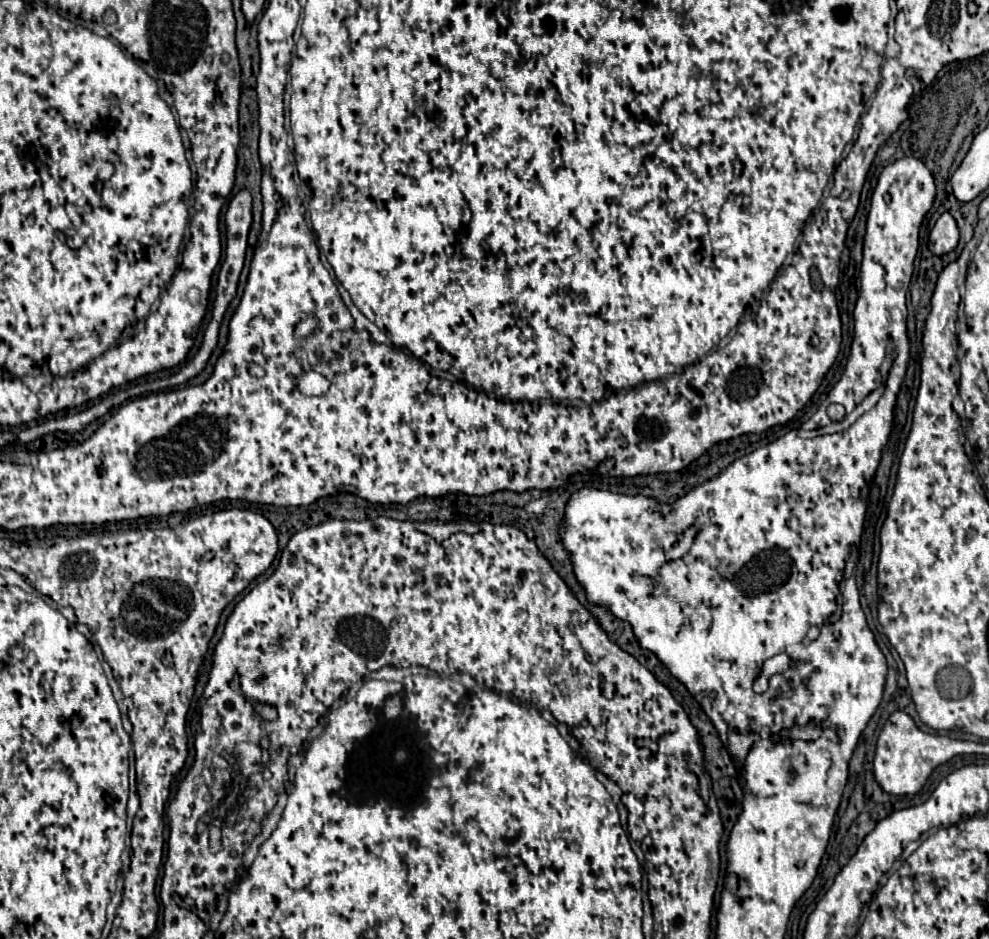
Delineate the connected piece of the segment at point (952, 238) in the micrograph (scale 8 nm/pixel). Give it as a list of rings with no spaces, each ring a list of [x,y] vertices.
[[[949,212],[941,214],[939,220],[935,222],[931,234],[929,234],[929,250],[935,256],[943,256],[947,252],[951,252],[959,242],[959,230],[957,224],[953,220],[953,216]]]

